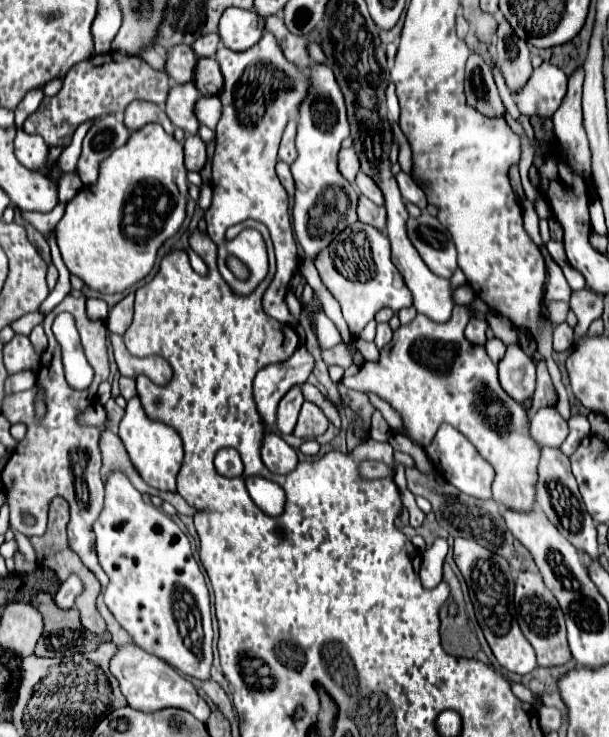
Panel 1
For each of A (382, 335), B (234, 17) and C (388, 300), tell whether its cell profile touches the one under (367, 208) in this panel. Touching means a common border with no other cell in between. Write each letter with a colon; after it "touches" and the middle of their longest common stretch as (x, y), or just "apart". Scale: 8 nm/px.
A: apart
B: apart
C: touches (371, 225)

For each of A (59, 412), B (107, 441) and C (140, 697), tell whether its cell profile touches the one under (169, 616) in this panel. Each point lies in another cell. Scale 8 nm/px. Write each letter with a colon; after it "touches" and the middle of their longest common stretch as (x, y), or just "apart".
A: touches (94, 541)
B: touches (126, 477)
C: touches (163, 660)

